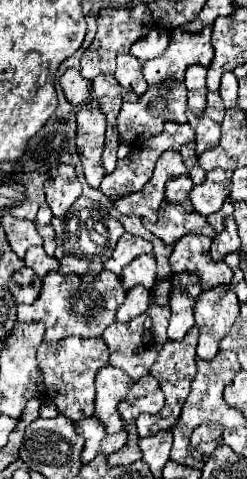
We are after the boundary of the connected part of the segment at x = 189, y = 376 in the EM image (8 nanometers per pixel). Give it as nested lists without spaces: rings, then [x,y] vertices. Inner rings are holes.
[[[193,327],[185,339],[181,341],[167,341],[161,351],[159,351],[159,357],[157,361],[153,363],[151,367],[151,375],[159,381],[159,387],[163,389],[165,393],[165,407],[159,411],[159,415],[139,415],[137,417],[137,431],[139,431],[139,437],[149,437],[149,435],[157,435],[161,431],[171,431],[173,425],[179,421],[179,415],[181,415],[181,407],[189,395],[189,387],[191,387],[191,381],[195,377],[195,347],[197,347],[197,337],[199,337],[199,331]]]

